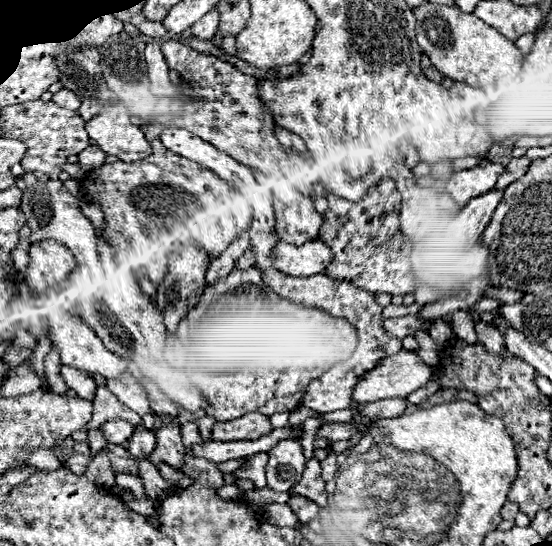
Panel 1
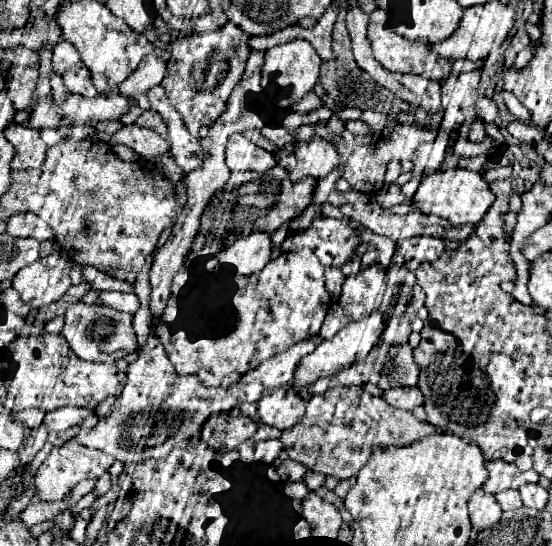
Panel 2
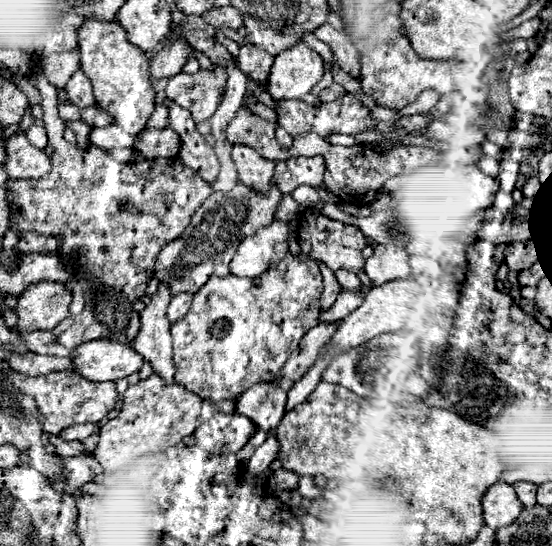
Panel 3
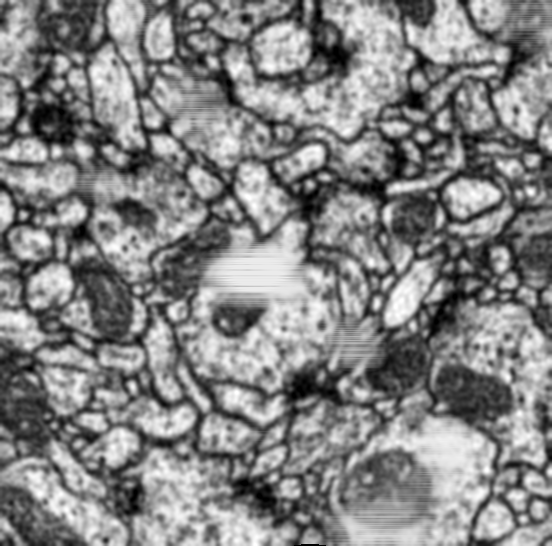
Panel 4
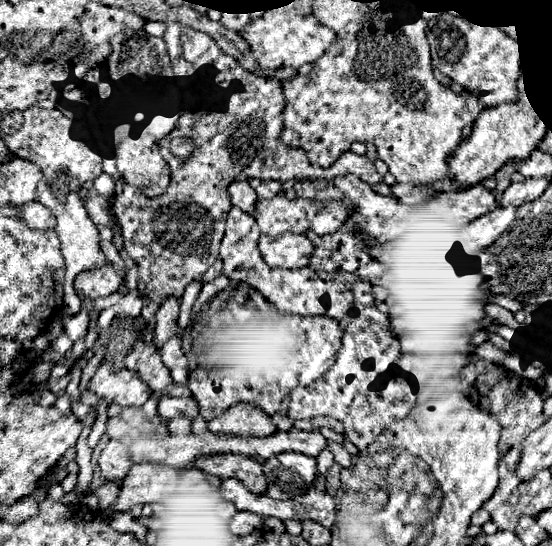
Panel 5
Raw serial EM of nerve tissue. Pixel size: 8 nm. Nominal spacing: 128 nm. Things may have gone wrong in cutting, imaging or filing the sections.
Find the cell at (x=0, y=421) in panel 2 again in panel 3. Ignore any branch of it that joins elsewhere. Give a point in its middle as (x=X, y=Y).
(x=4, y=456)

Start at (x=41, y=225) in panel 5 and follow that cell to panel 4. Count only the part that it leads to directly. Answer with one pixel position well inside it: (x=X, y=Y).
(x=30, y=244)

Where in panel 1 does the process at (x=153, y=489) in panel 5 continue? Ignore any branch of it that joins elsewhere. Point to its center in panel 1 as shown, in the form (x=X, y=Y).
(x=171, y=451)

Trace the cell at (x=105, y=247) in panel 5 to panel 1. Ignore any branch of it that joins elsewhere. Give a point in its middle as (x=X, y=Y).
(x=101, y=471)

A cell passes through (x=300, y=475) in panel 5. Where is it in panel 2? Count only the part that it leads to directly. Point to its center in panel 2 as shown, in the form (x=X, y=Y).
(x=267, y=452)

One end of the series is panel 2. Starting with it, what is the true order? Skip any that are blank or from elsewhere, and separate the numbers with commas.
2, 3, 4, 1, 5

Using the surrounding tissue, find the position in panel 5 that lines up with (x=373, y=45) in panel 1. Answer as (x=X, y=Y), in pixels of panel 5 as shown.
(x=375, y=58)

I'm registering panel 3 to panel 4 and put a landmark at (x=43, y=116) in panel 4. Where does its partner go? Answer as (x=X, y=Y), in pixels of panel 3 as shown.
(x=41, y=127)

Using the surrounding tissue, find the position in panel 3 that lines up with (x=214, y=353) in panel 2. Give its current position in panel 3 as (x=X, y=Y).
(x=217, y=359)

